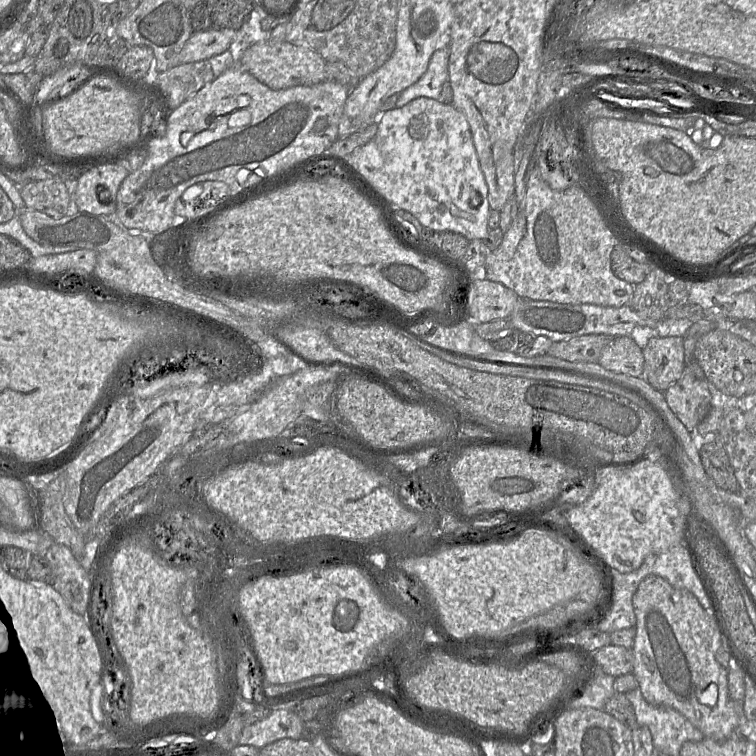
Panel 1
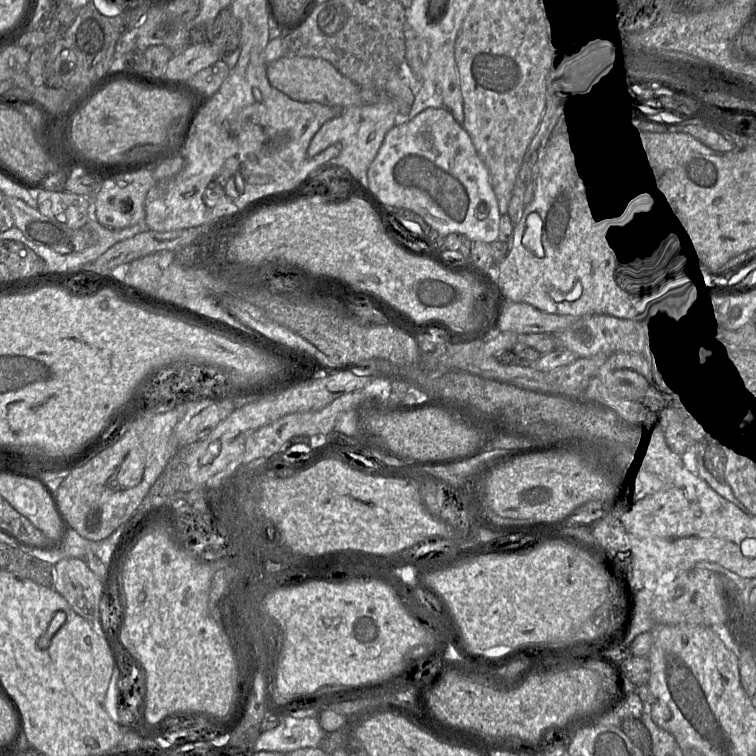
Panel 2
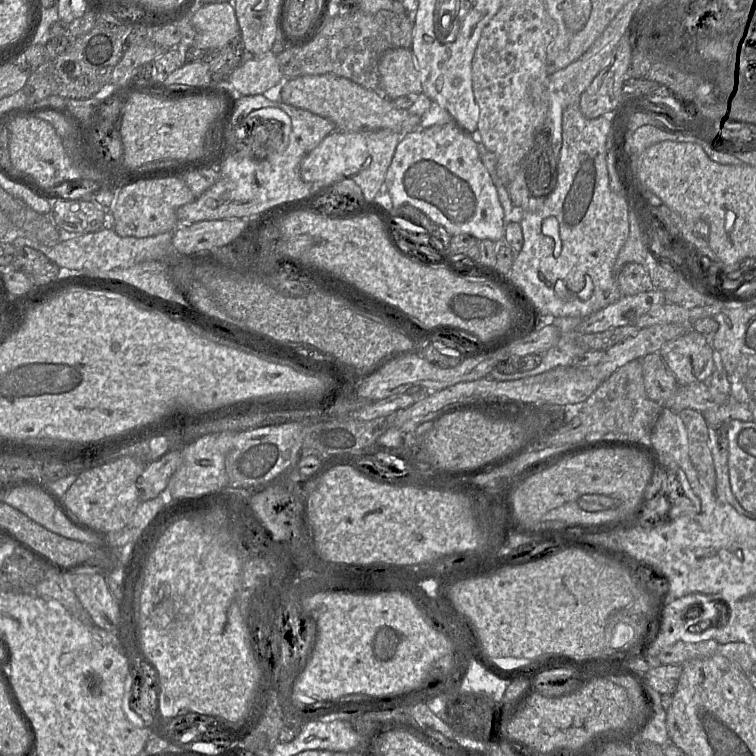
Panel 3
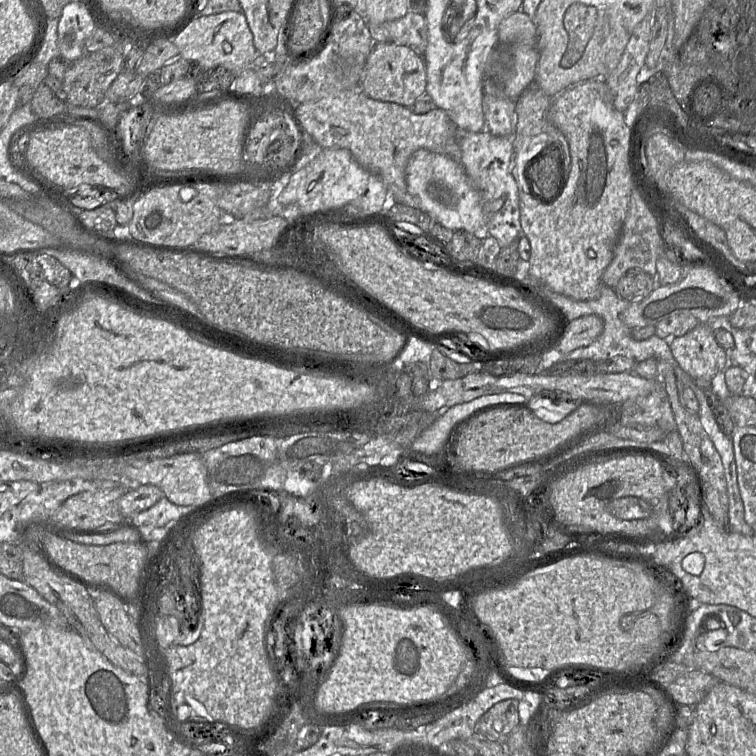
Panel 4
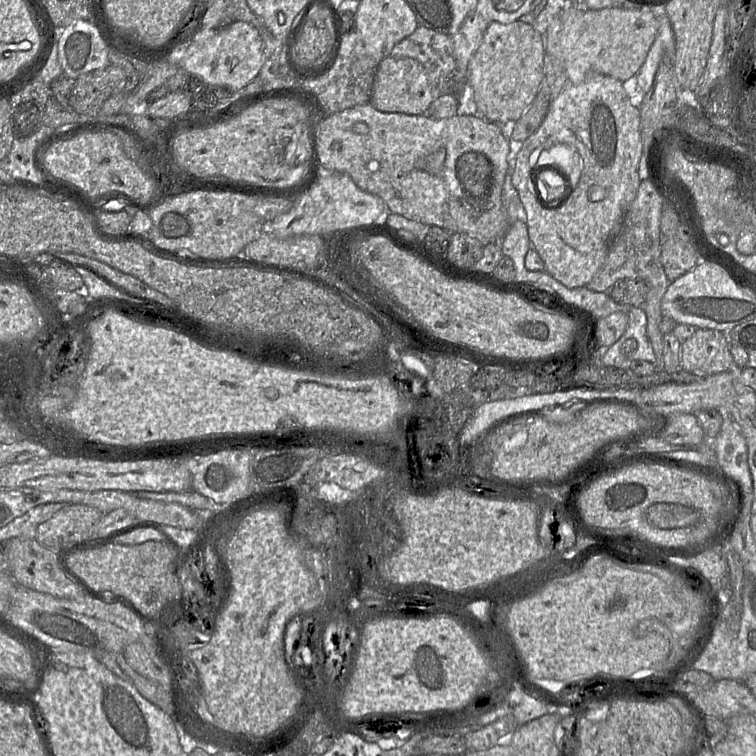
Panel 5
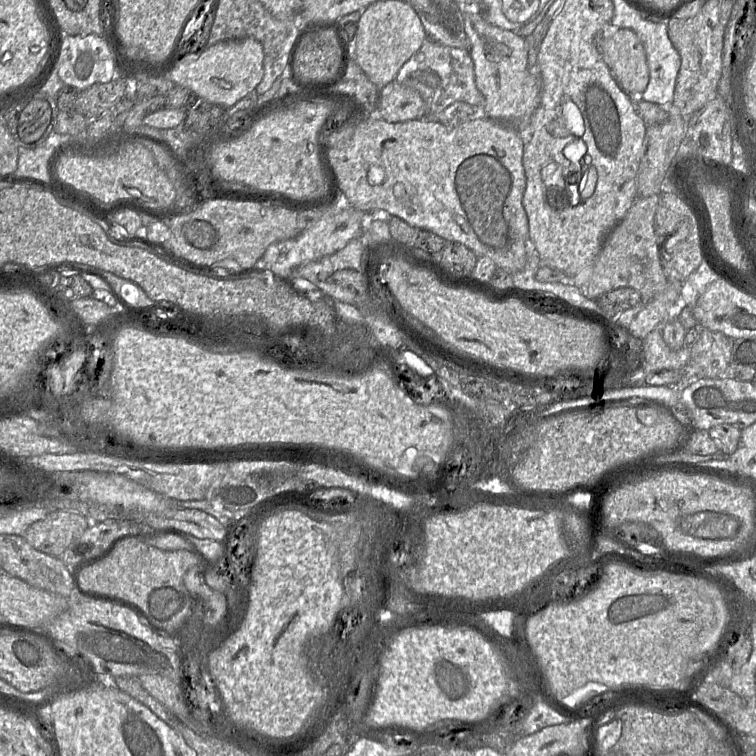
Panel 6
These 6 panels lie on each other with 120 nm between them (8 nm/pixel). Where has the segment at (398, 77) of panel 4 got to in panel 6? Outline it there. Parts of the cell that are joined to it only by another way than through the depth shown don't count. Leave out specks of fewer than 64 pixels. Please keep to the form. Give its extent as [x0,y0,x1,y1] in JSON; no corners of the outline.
[376,80,427,122]

